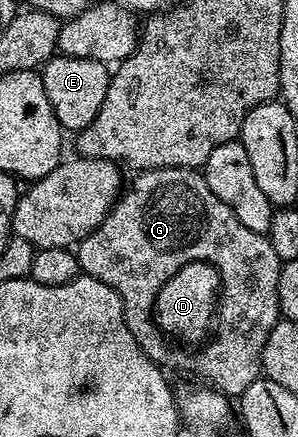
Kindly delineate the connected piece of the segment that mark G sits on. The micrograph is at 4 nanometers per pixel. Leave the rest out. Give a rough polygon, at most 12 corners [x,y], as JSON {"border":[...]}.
{"border":[[145,169],[75,246],[134,334],[191,261],[220,276],[200,354],[147,350],[238,399],[281,320],[267,235],[194,169]]}

